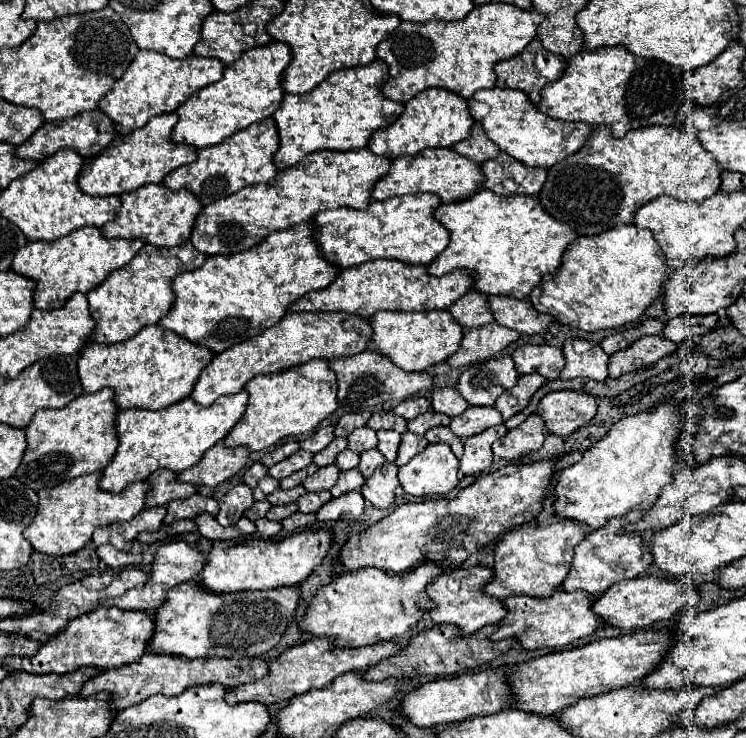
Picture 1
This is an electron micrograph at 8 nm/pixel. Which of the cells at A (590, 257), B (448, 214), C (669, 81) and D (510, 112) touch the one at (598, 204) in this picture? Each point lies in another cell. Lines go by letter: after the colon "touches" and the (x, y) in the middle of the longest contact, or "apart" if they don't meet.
A: touches (607, 230)
B: touches (554, 217)
C: touches (630, 130)
D: touches (573, 153)

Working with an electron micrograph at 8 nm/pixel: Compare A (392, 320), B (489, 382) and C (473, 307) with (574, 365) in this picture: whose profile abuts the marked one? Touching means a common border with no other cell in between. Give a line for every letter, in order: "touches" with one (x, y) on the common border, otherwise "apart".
A: apart
B: apart
C: apart

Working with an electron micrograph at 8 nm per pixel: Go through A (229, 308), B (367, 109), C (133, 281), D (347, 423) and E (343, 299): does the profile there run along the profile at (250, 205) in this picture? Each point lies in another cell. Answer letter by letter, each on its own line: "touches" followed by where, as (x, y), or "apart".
A: touches (259, 242)
B: touches (318, 151)
C: touches (197, 249)
D: apart
E: apart

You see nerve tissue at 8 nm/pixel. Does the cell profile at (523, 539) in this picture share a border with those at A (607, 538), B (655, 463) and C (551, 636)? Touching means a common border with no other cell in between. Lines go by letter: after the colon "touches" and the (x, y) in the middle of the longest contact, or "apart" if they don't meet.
A: touches (571, 559)
B: touches (576, 522)
C: touches (528, 595)

